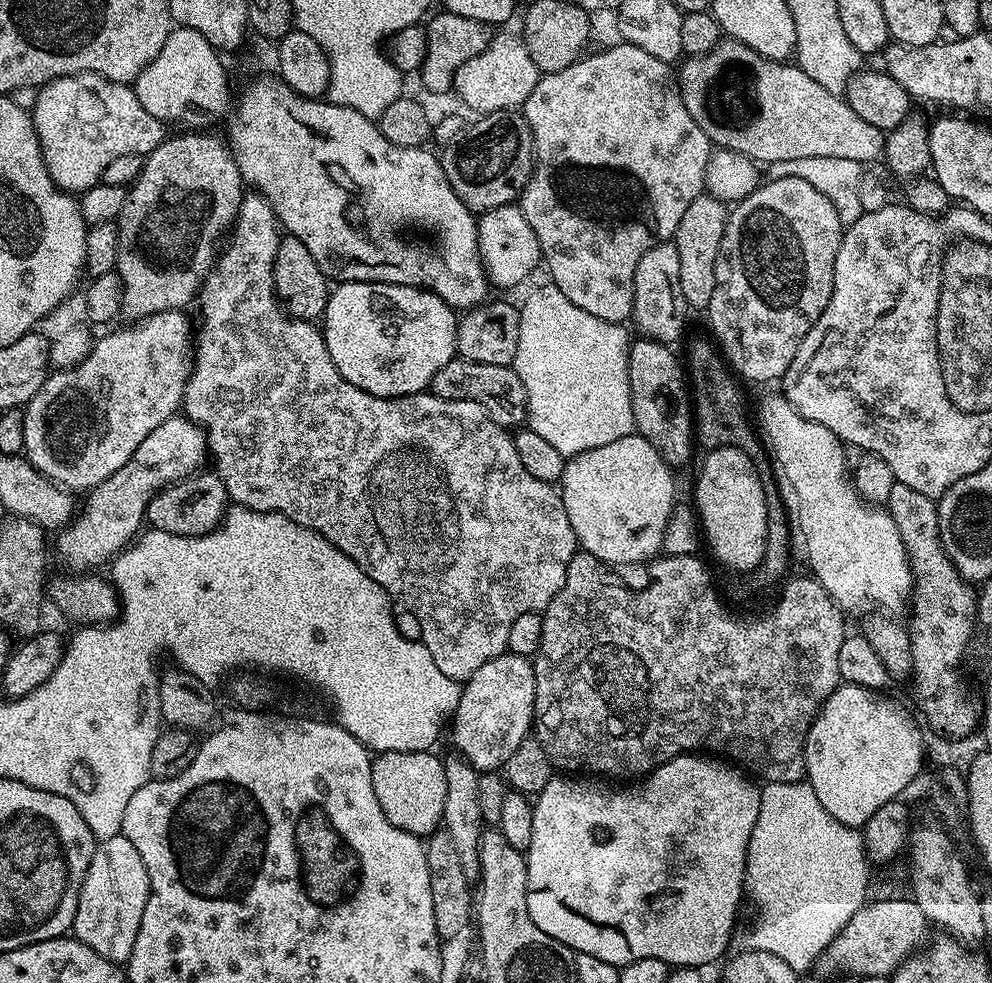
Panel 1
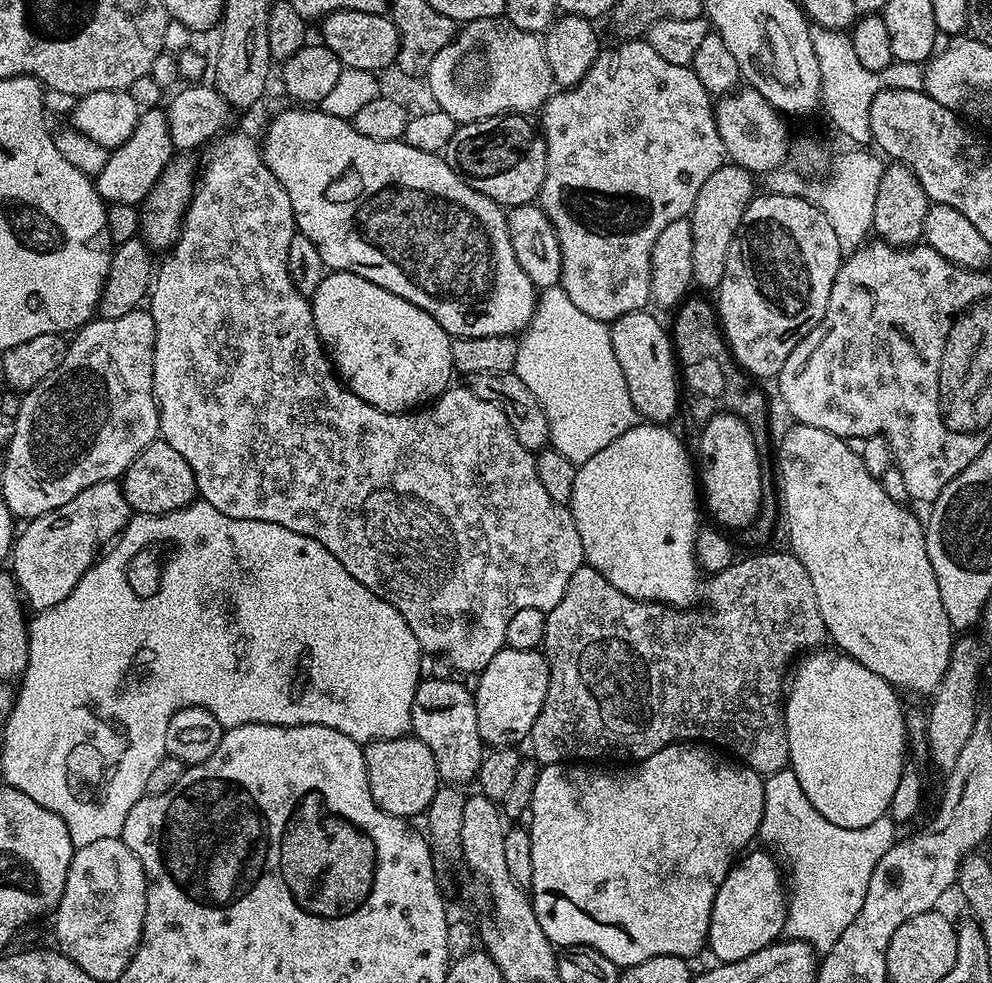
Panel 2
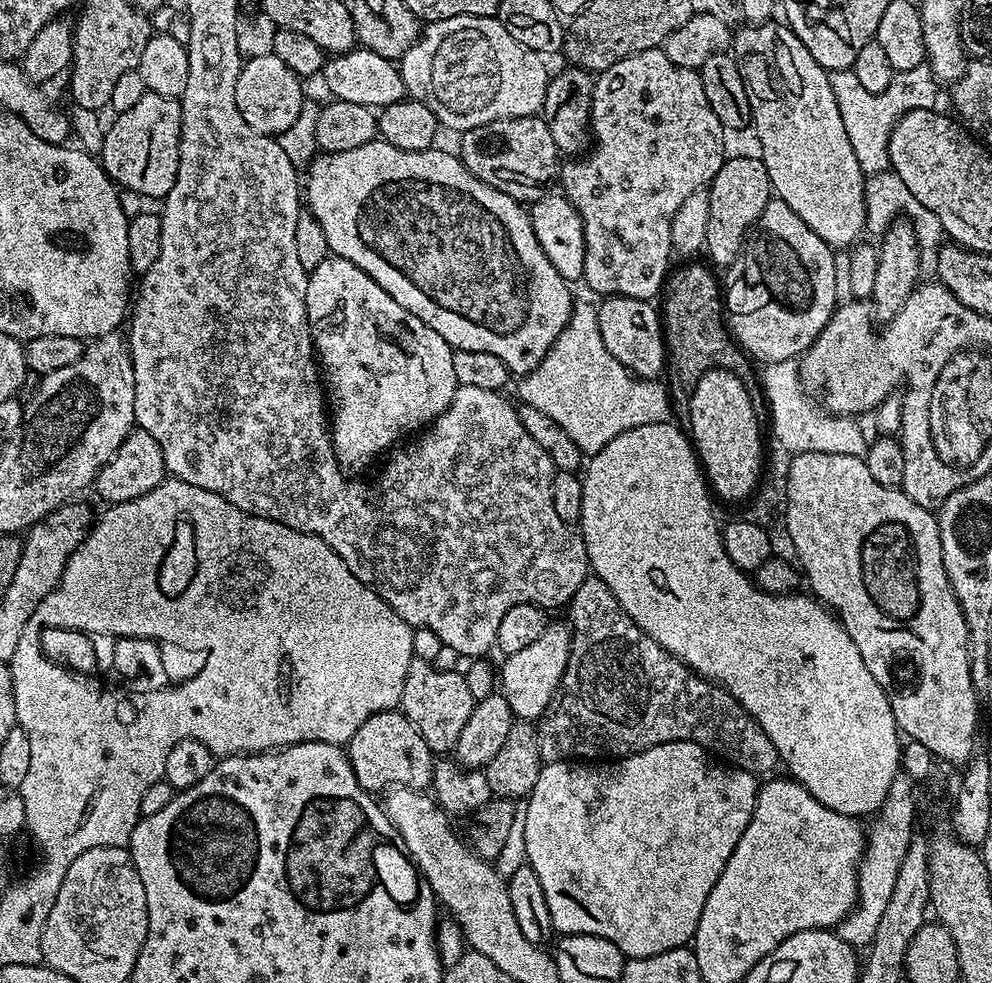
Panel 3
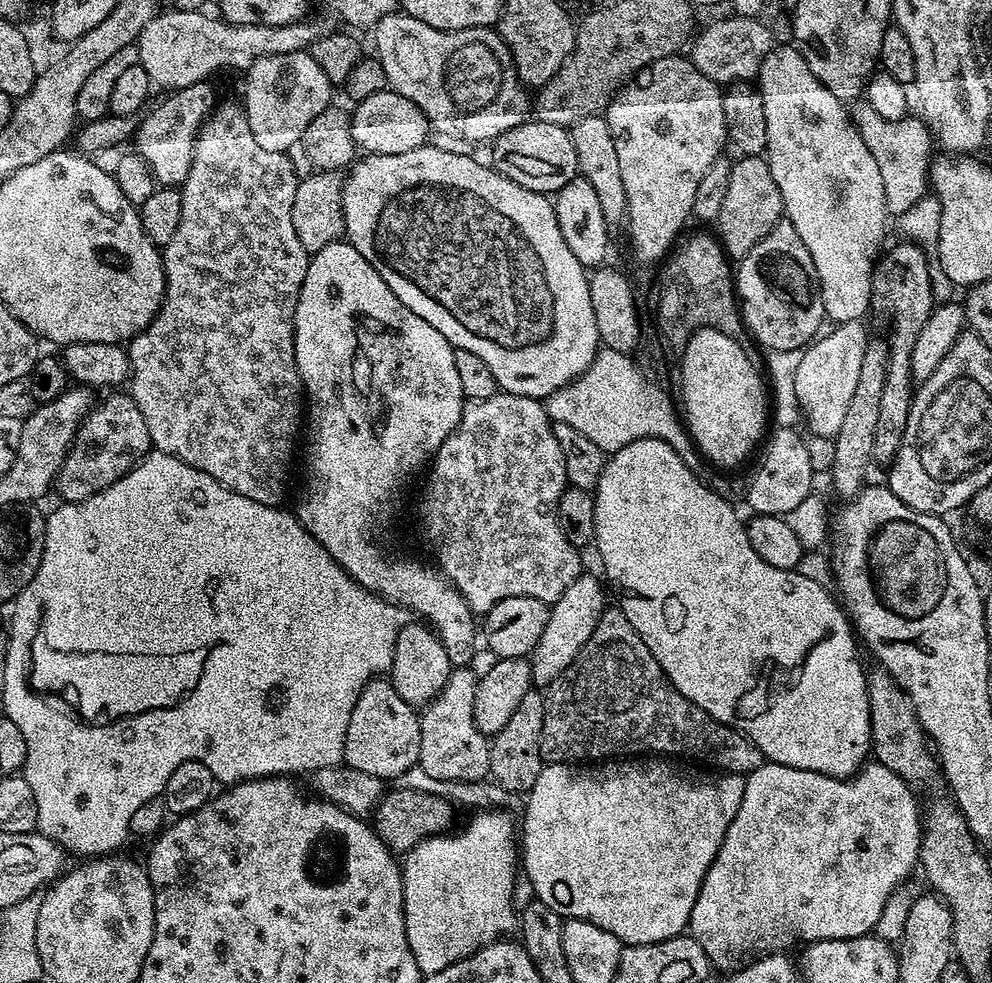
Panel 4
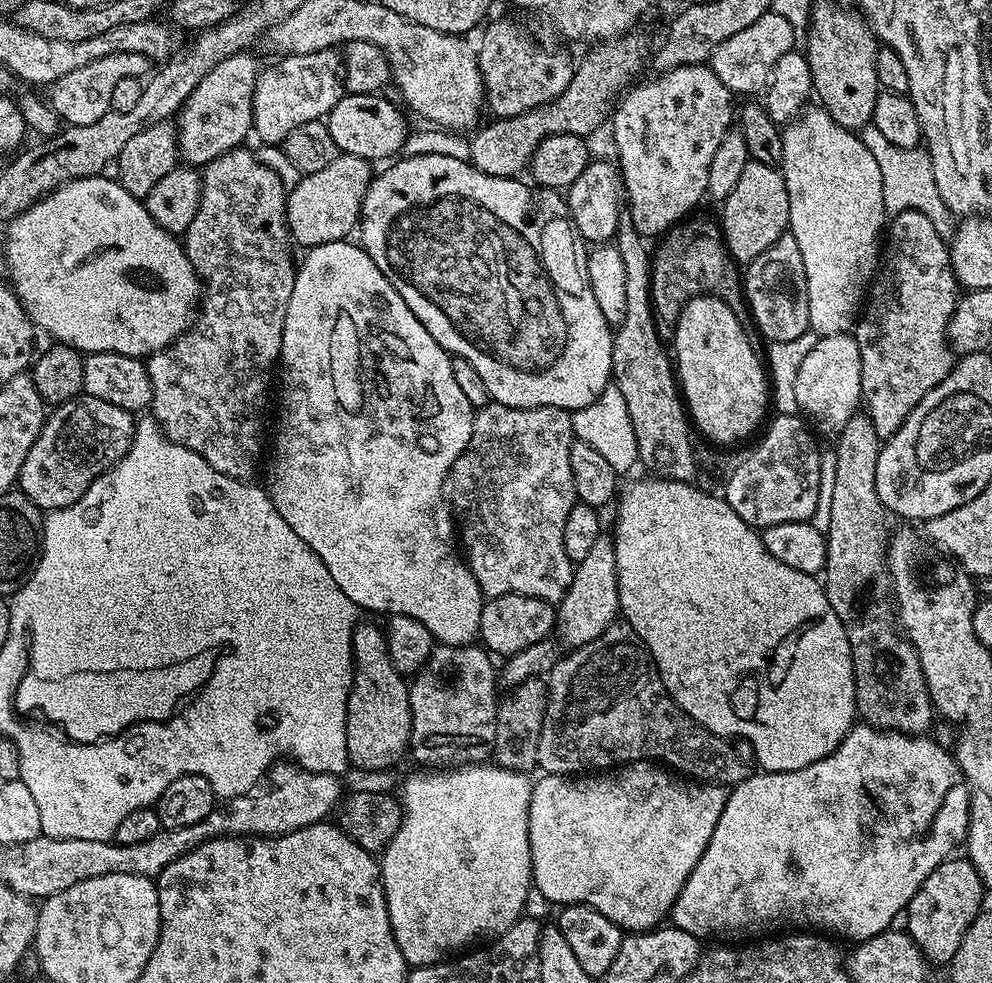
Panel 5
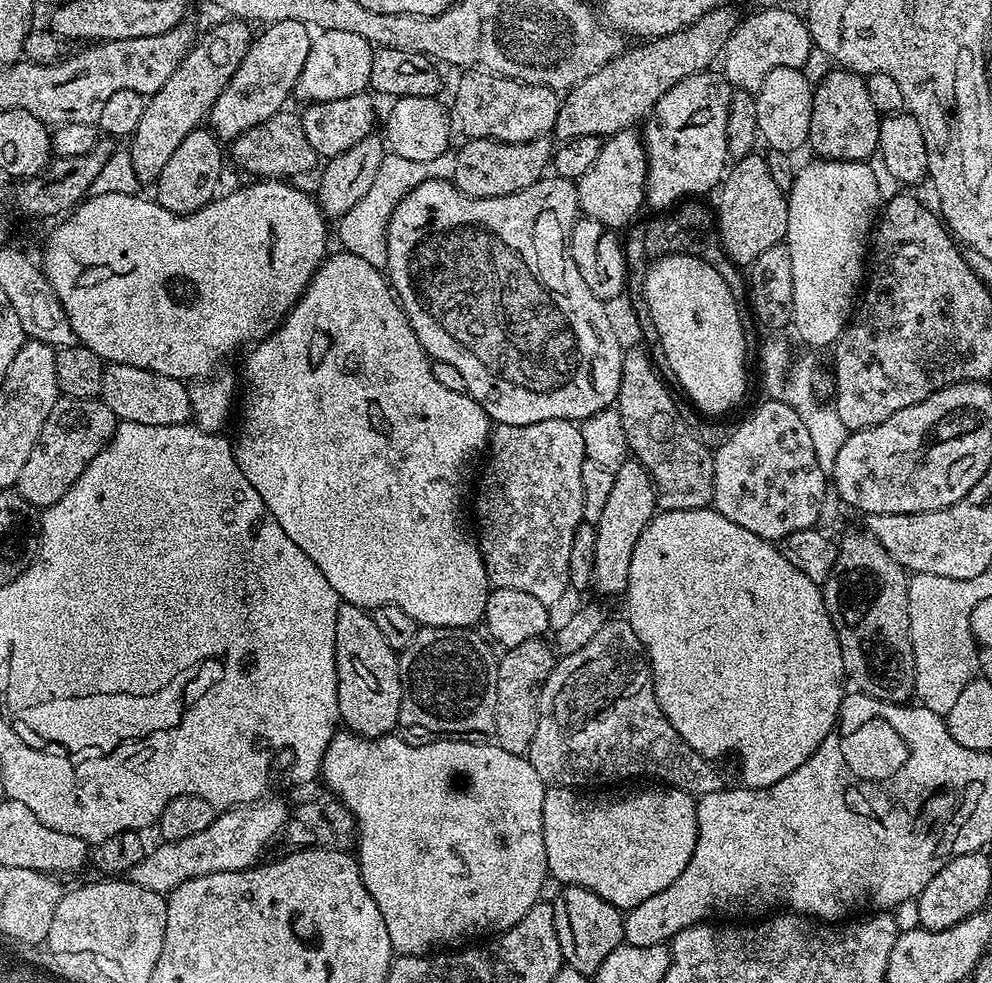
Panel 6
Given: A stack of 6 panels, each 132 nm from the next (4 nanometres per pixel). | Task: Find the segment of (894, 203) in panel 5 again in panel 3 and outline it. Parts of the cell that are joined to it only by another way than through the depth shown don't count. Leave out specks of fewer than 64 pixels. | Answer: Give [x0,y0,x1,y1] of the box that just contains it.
[829,62,940,176]

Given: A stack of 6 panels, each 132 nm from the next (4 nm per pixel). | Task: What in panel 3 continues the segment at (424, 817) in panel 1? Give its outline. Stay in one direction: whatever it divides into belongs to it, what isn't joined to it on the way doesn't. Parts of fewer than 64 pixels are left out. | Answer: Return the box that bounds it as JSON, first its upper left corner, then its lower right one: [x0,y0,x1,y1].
[346,710,434,794]

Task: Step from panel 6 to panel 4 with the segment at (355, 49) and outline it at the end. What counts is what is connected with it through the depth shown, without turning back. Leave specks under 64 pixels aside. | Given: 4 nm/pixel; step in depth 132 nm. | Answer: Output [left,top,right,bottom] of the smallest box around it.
[242,51,334,153]

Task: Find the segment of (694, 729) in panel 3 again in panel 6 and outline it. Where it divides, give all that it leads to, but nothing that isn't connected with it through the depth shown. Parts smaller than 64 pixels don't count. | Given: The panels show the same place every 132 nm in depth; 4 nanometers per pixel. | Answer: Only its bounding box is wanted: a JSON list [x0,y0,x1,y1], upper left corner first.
[526,618,726,798]

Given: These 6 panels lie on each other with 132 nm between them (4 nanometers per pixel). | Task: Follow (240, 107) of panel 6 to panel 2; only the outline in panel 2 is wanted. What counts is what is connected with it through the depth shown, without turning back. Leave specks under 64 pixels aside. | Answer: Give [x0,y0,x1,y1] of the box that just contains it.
[94,107,174,205]

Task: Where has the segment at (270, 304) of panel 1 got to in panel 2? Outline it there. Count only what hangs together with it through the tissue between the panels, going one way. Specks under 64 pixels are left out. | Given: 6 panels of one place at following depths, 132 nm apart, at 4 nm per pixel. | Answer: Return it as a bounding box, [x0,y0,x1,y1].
[150,132,585,674]

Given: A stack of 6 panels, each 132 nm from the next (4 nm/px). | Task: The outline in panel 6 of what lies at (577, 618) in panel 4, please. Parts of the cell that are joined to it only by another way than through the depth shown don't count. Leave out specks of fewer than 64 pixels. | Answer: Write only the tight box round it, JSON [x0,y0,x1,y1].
[592,458,658,597]

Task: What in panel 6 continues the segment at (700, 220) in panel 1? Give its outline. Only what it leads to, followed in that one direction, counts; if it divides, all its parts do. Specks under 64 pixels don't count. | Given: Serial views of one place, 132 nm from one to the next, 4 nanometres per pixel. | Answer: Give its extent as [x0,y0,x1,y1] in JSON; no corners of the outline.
[718,154,788,266]

